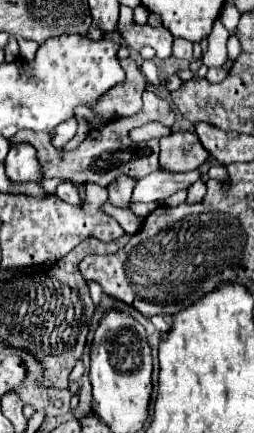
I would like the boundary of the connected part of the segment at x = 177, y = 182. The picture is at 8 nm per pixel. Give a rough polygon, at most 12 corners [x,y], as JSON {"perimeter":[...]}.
{"perimeter":[[154,171],[138,179],[130,203],[164,201],[200,171]]}

